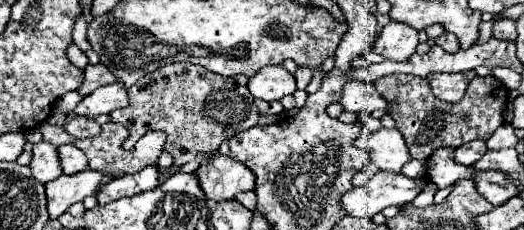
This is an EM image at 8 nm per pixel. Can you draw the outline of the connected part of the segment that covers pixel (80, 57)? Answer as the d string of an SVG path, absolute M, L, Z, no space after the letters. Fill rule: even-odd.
M72 44L70 48L68 48L68 58L78 66L78 68L86 68L88 64L90 64L90 60L88 60L88 56L76 46L76 44Z

